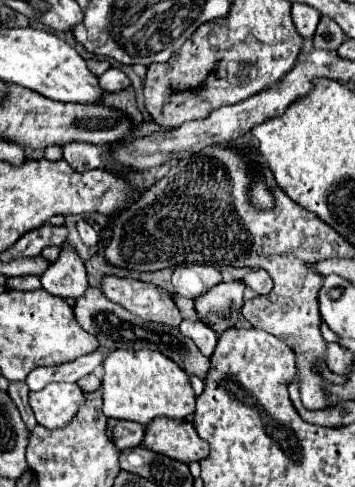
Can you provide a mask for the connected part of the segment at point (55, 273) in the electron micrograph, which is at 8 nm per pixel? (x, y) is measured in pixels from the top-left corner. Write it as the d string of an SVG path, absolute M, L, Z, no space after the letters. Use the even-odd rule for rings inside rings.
M69 244L61 246L59 258L43 272L41 282L47 292L65 300L67 298L77 300L89 288L85 264L79 258L77 250Z

